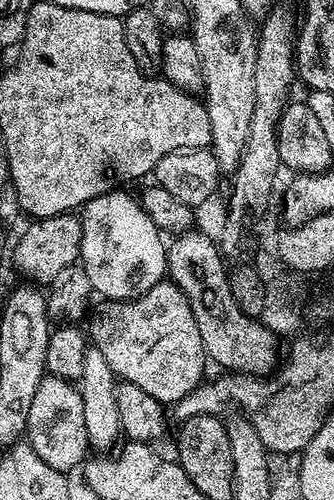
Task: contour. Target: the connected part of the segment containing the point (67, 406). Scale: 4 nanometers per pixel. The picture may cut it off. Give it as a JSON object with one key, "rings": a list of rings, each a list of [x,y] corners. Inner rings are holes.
{"rings":[[[49,375],[43,377],[40,387],[36,387],[36,396],[32,398],[32,408],[28,410],[28,423],[24,437],[32,447],[32,451],[36,451],[36,455],[40,455],[40,459],[44,459],[44,463],[48,463],[48,467],[63,471],[71,471],[70,469],[76,467],[78,469],[87,460],[86,449],[89,450],[91,444],[88,440],[88,431],[84,427],[84,403],[78,394],[77,384],[59,377]]]}

